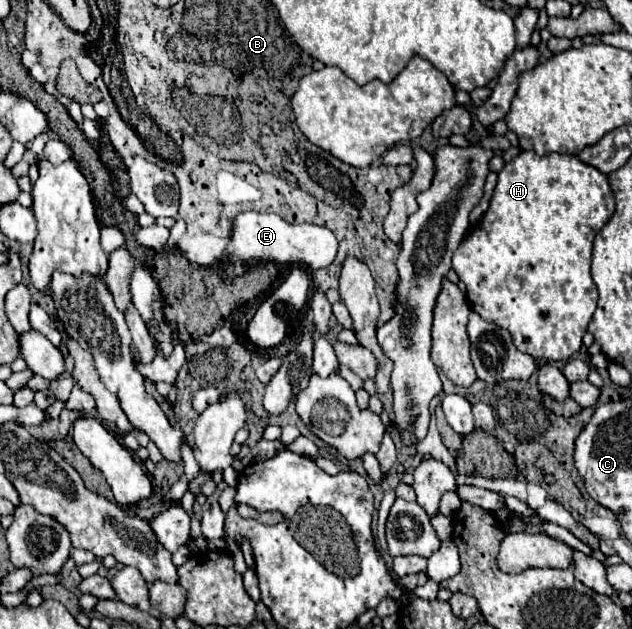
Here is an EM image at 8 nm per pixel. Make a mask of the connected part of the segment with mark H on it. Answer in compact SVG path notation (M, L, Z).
M521 151L515 159L511 159L503 171L499 171L499 181L493 191L491 203L487 213L477 221L475 227L471 227L469 235L463 237L459 243L457 251L453 253L453 269L459 275L459 279L467 285L467 299L469 305L475 313L479 313L485 321L495 323L511 333L511 339L515 347L533 357L533 359L545 359L545 361L569 361L583 345L583 335L587 331L587 325L591 323L591 317L597 307L597 287L591 279L591 251L593 251L593 241L599 235L599 231L605 227L605 223L613 217L615 213L615 199L613 191L609 187L607 175L601 173L599 169L579 161L575 155L565 155L565 153L549 153L549 155L537 155L535 151Z

